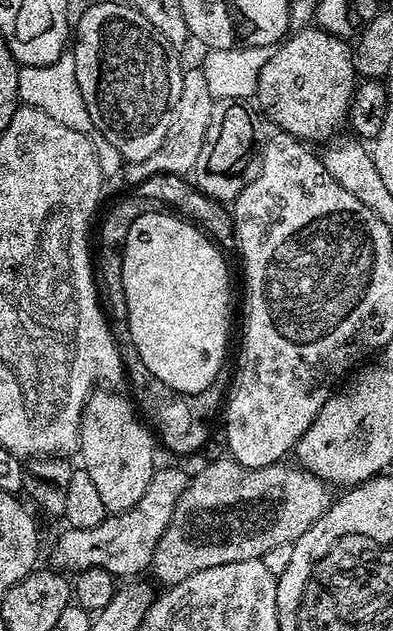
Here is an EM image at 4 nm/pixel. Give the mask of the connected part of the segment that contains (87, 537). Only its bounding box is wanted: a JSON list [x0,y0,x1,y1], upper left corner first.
[51,467,189,578]

